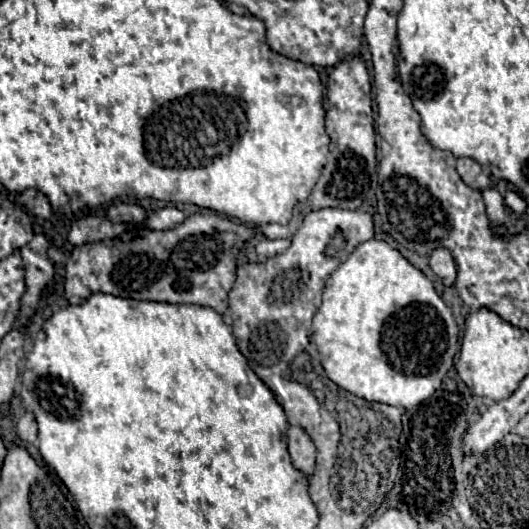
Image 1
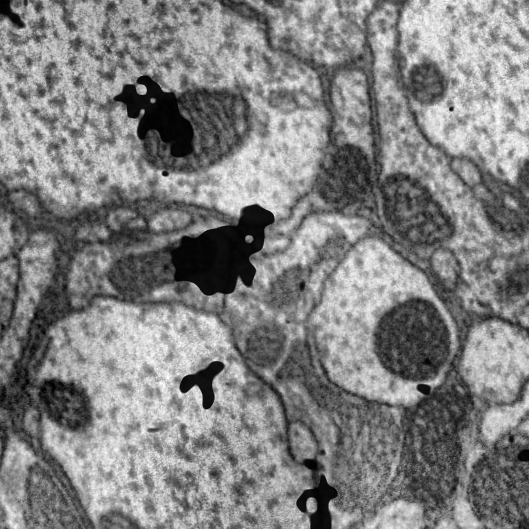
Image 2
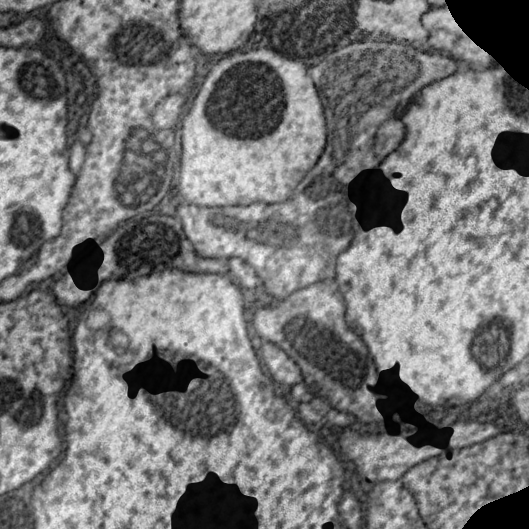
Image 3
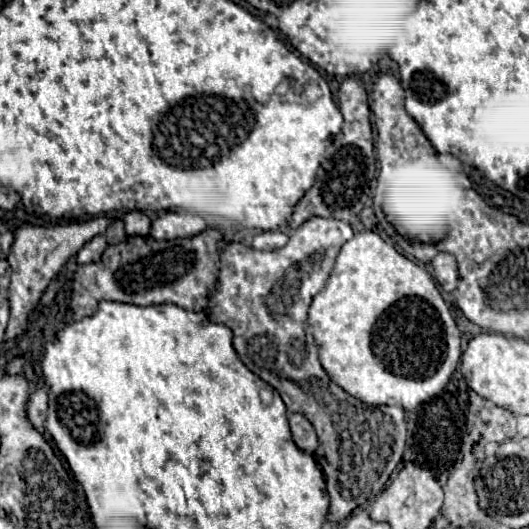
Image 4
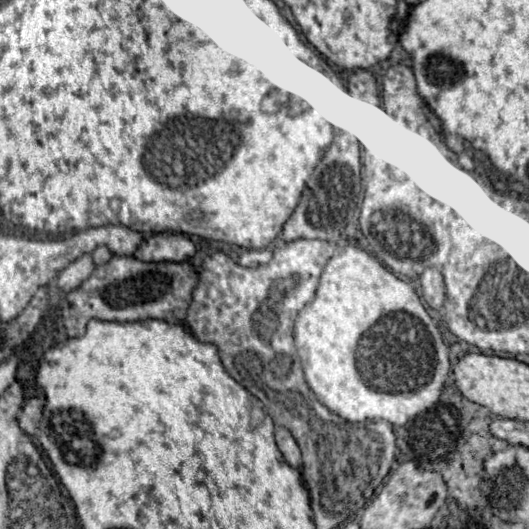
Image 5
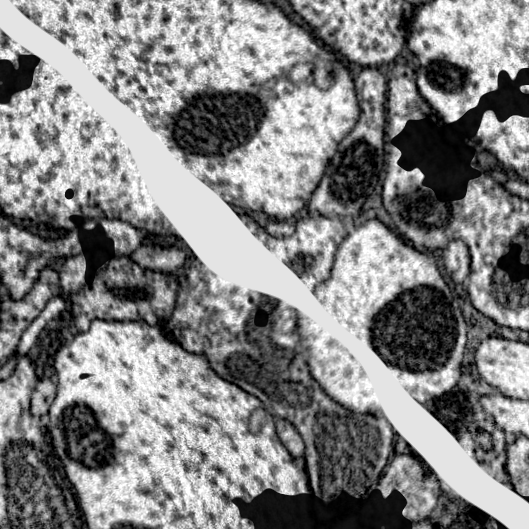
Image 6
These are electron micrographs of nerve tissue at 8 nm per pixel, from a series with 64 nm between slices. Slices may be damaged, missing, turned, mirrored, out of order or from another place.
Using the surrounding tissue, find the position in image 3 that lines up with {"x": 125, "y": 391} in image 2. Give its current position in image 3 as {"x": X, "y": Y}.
{"x": 447, "y": 311}

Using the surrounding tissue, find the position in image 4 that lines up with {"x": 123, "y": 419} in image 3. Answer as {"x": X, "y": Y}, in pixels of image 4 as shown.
{"x": 214, "y": 61}

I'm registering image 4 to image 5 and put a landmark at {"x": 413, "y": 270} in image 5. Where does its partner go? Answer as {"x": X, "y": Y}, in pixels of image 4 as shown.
{"x": 426, "y": 254}

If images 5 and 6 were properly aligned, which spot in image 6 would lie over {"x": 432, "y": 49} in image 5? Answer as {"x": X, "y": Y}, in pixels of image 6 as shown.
{"x": 433, "y": 52}

